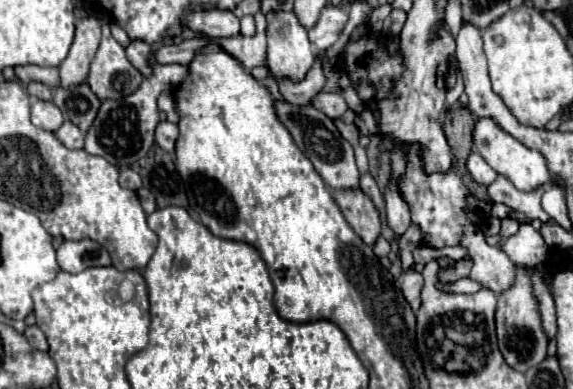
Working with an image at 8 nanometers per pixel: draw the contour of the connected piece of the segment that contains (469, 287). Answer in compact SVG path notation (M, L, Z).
M469 278L460 279L454 284L438 282L436 284L436 287L439 290L450 290L454 293L462 293L462 294L473 294L482 289L482 286L479 283Z

